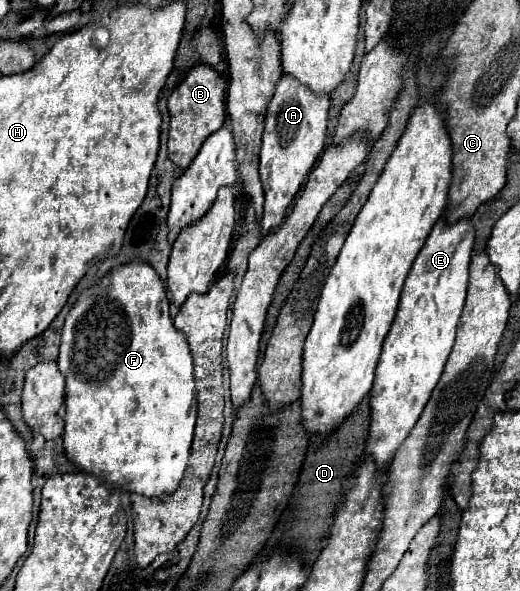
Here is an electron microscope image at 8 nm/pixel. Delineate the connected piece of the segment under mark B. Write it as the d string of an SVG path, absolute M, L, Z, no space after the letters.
M200 63L190 69L184 81L172 91L168 97L168 111L170 111L170 133L168 133L168 157L178 167L186 169L196 153L200 151L206 137L218 131L226 121L226 79L214 71L210 65Z

